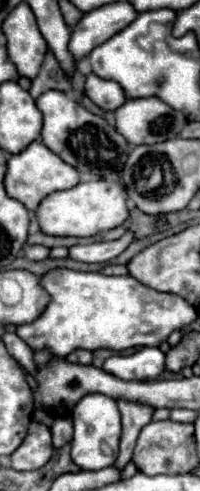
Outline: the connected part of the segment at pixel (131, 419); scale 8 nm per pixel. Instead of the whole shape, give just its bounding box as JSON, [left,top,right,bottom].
[114,399,154,469]

